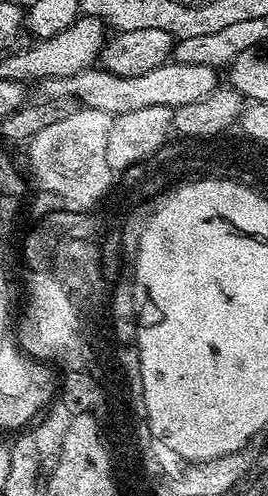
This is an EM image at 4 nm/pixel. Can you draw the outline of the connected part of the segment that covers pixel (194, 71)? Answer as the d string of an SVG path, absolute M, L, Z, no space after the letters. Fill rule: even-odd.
M170 60L159 68L151 68L151 72L143 72L139 76L121 78L104 68L90 68L83 72L75 72L75 76L44 79L40 86L46 99L74 98L84 109L98 110L116 116L123 112L135 112L138 108L152 106L176 108L183 104L192 104L194 100L203 100L203 96L211 96L211 92L219 89L217 74L219 70L216 66L179 64Z

